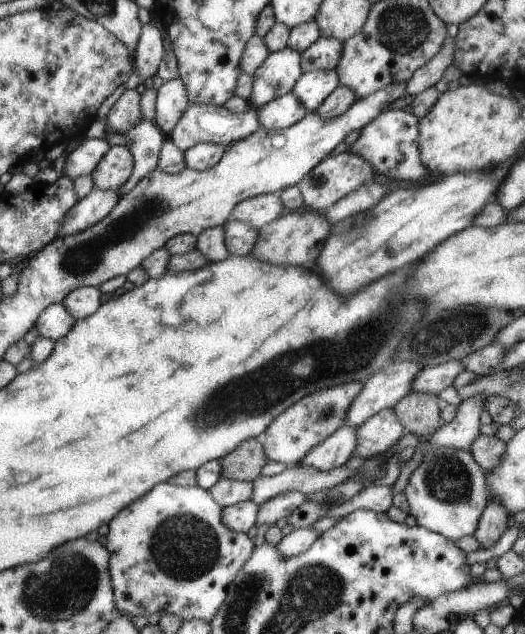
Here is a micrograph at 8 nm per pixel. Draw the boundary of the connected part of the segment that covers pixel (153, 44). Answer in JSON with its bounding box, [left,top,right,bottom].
[133,24,164,81]

